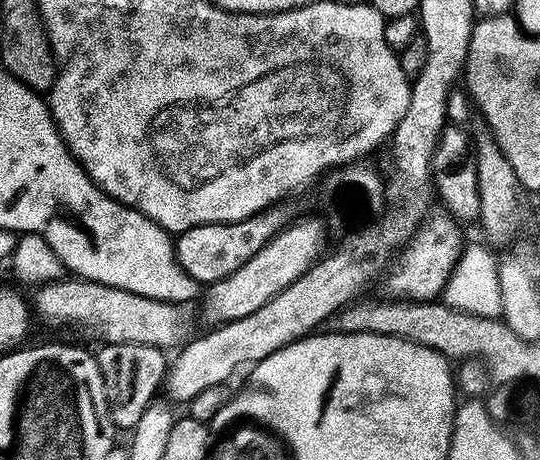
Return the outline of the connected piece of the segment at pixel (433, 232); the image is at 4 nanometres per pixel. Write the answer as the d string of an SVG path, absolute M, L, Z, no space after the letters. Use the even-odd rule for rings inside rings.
M432 214L425 218L412 239L398 252L399 260L390 264L385 275L388 296L399 301L425 303L438 300L444 294L446 283L454 273L464 250L465 239L462 231L464 228L450 214L442 214Z

